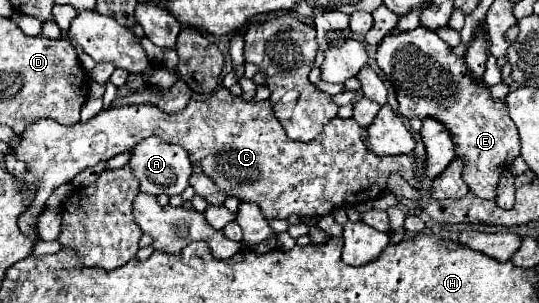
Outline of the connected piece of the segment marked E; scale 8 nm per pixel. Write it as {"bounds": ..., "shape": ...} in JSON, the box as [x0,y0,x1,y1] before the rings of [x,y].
{"bounds":[376,26,520,200],"shape":[[[422,26],[410,32],[388,34],[378,46],[376,62],[396,88],[398,114],[420,120],[432,118],[444,124],[454,140],[454,158],[464,160],[462,178],[470,192],[478,198],[494,200],[502,172],[520,154],[518,132],[506,104],[494,100],[482,80],[472,80],[464,56],[456,56],[436,32],[428,32]]]}

